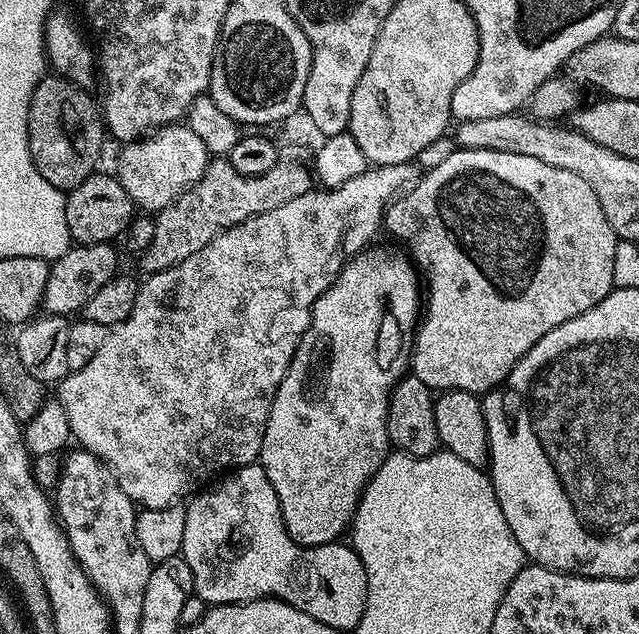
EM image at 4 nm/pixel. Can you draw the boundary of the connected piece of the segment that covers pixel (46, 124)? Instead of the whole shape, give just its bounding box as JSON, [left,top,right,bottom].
[28,73,106,193]

